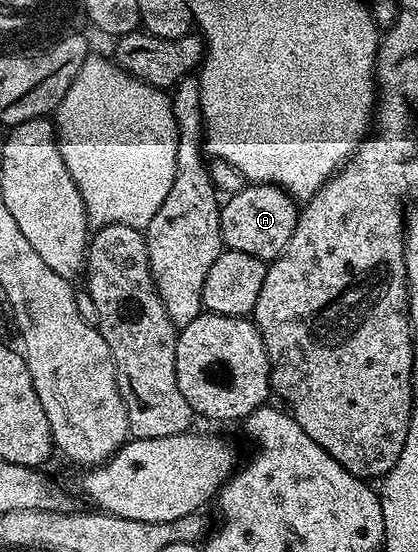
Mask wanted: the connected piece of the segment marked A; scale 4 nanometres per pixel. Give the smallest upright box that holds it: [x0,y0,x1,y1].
[220,184,299,262]

